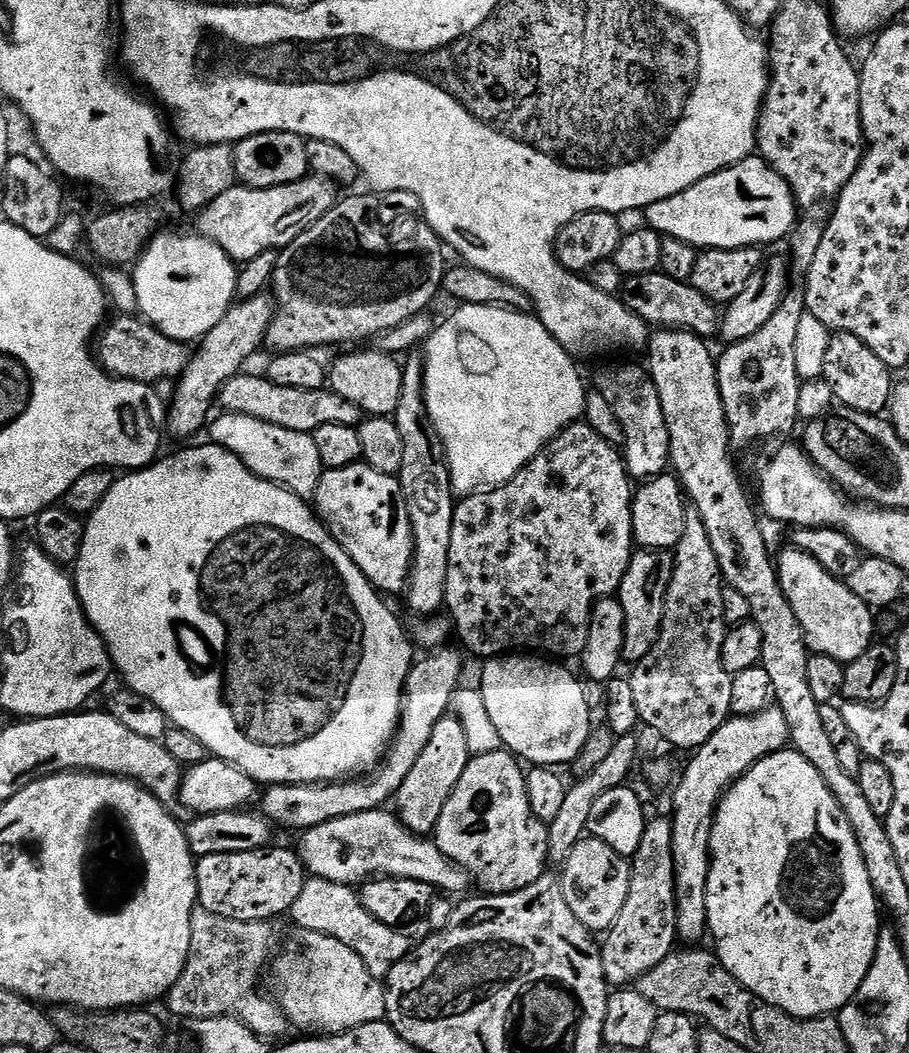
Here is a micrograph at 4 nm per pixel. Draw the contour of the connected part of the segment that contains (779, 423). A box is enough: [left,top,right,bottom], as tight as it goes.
[716,219,824,446]

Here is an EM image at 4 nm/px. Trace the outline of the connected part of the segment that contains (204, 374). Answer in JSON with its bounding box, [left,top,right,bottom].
[166,294,274,440]

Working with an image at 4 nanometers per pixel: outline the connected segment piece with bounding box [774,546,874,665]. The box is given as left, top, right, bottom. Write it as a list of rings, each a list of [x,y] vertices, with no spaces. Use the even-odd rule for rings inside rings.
[[[795,546],[788,549],[779,557],[775,557],[776,574],[780,577],[780,589],[782,594],[790,602],[794,614],[804,631],[804,640],[809,649],[817,656],[829,656],[839,660],[841,664],[850,663],[854,658],[862,658],[864,651],[874,642],[874,612],[858,598],[858,594],[851,592],[847,583],[839,576],[832,576],[810,554]]]

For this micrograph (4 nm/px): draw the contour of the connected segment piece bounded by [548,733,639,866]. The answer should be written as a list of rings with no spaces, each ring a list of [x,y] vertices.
[[[637,733],[622,735],[617,737],[609,757],[605,759],[594,770],[594,773],[587,775],[586,778],[575,781],[568,789],[566,799],[562,802],[561,812],[552,821],[549,821],[548,827],[548,859],[551,865],[563,865],[564,860],[569,856],[570,850],[577,845],[580,839],[587,833],[590,811],[594,802],[606,792],[607,789],[616,789],[623,787],[627,780],[634,762],[638,756],[638,737]]]

